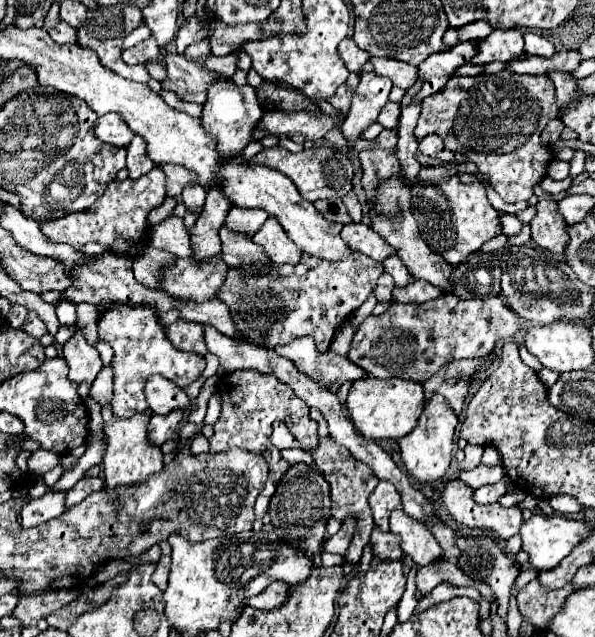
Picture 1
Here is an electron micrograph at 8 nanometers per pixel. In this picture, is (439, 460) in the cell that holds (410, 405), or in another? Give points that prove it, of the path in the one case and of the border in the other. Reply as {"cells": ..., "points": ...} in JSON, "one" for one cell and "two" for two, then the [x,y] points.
{"cells":"two","points":[[397,439],[406,436],[407,434],[409,434],[409,432],[411,432],[411,430],[413,430],[413,428],[415,428],[427,404]]}

